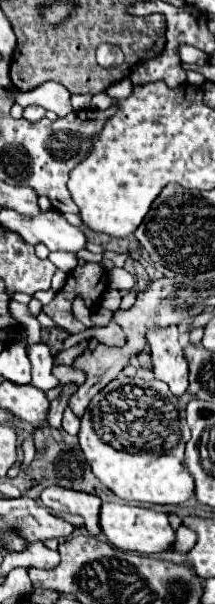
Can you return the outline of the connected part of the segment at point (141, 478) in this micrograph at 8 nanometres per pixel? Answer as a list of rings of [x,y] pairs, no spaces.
[[[90,415],[82,417],[78,439],[92,473],[124,501],[182,505],[194,493],[194,477],[184,465],[184,449],[188,439],[178,439],[178,443],[174,443],[174,447],[166,447],[166,451],[138,451],[138,455],[134,455],[134,451],[118,451],[118,447],[110,447],[106,439],[98,439],[98,431],[94,431],[94,419],[90,419]]]

